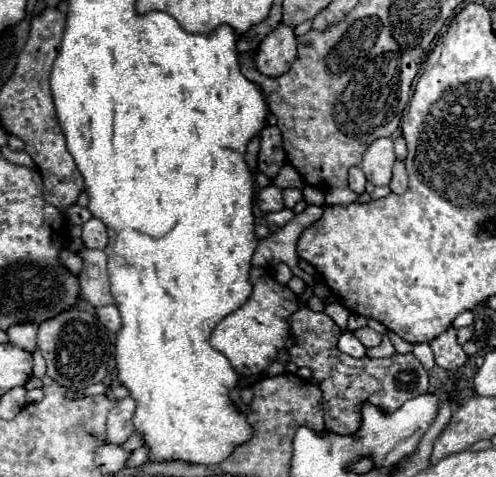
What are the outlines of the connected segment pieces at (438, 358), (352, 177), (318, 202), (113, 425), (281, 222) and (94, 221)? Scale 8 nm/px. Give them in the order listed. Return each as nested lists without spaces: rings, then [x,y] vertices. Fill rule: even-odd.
[[[453,326],[447,328],[443,334],[439,334],[435,340],[431,340],[429,346],[435,354],[435,362],[445,370],[463,368],[469,362],[469,356],[465,356],[463,346],[457,342]]]
[[[353,166],[353,168],[349,168],[349,188],[353,190],[353,192],[357,192],[357,194],[363,194],[365,192],[365,174],[361,172],[361,168],[357,168],[357,166]]]
[[[305,186],[303,188],[303,194],[305,194],[305,202],[307,204],[315,204],[315,206],[323,206],[325,198],[323,198],[323,192],[313,188],[313,186]]]
[[[125,398],[121,400],[111,412],[109,412],[109,442],[111,444],[123,444],[127,438],[135,432],[133,426],[133,414],[135,414],[135,400]]]
[[[285,208],[285,210],[279,210],[279,212],[271,212],[271,214],[267,214],[267,216],[265,216],[265,222],[267,222],[267,226],[275,232],[275,230],[283,228],[291,218],[293,218],[293,212]]]
[[[91,218],[89,222],[83,224],[81,240],[87,248],[103,250],[107,246],[107,228],[105,228],[105,224],[99,218]]]

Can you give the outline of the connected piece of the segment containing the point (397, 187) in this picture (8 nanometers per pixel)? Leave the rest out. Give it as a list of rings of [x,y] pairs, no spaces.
[[[401,160],[395,162],[395,166],[393,166],[393,178],[391,178],[389,188],[395,194],[403,194],[407,190],[407,170],[405,170],[405,162],[401,162]]]

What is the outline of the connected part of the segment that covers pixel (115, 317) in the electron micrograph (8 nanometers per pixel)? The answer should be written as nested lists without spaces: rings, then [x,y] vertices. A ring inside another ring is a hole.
[[[103,306],[103,308],[97,308],[97,316],[99,316],[99,322],[111,330],[111,332],[117,332],[121,328],[121,316],[119,316],[119,310],[117,306]]]

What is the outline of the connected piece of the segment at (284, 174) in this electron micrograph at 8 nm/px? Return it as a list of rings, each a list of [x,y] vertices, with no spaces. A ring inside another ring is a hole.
[[[285,164],[281,170],[279,170],[279,174],[271,180],[271,184],[273,186],[277,186],[277,188],[303,188],[305,186],[305,182],[303,182],[303,178],[299,176],[299,172],[291,166],[291,164]]]

